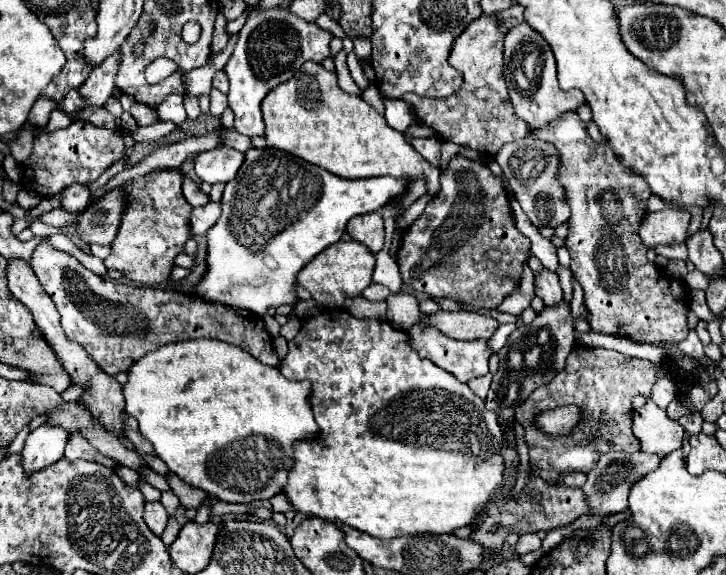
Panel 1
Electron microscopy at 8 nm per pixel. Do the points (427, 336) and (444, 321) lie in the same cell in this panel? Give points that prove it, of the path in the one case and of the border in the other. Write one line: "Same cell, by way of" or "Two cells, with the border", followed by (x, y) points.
Two cells, with the border (420, 322), (433, 326), (436, 330), (448, 336), (448, 338), (453, 338), (454, 340), (472, 341), (484, 339), (487, 341)

